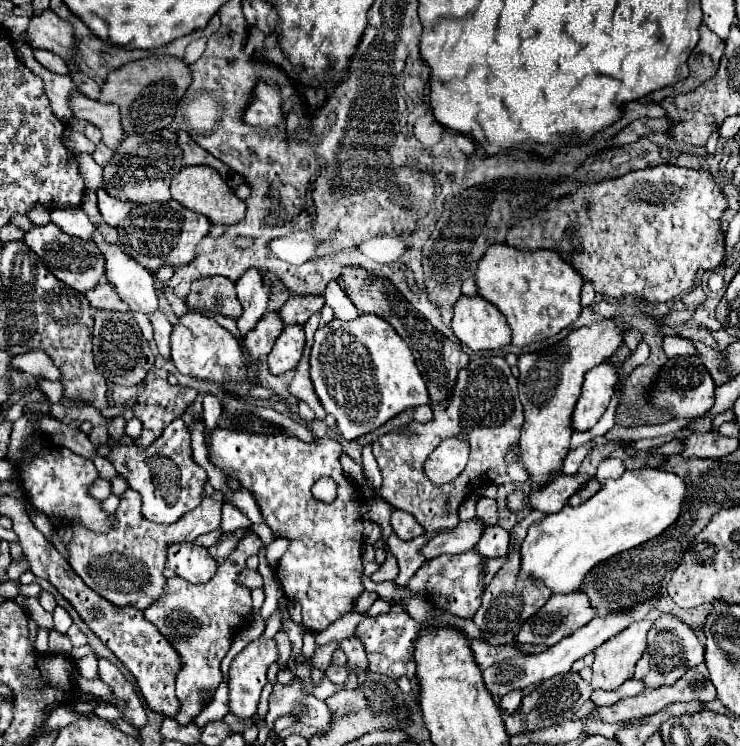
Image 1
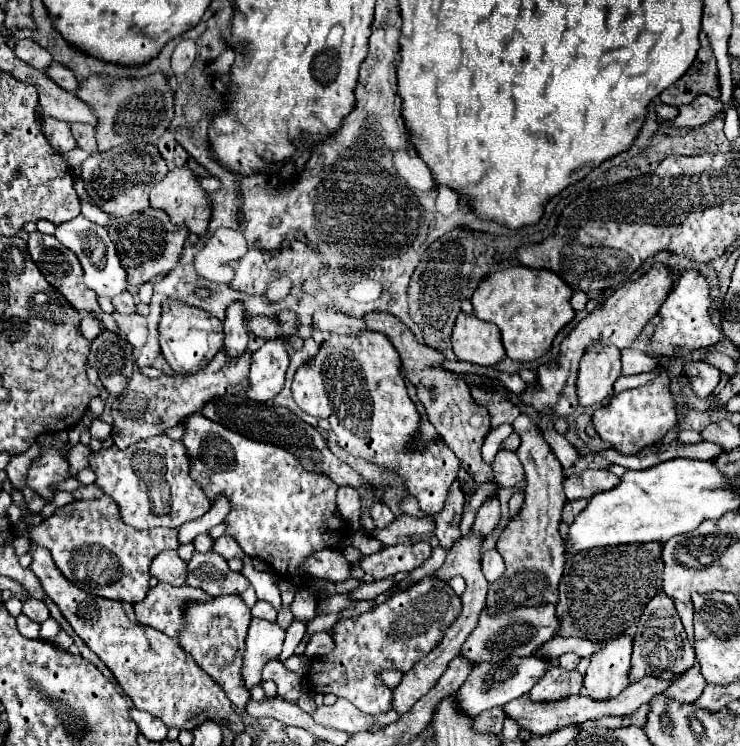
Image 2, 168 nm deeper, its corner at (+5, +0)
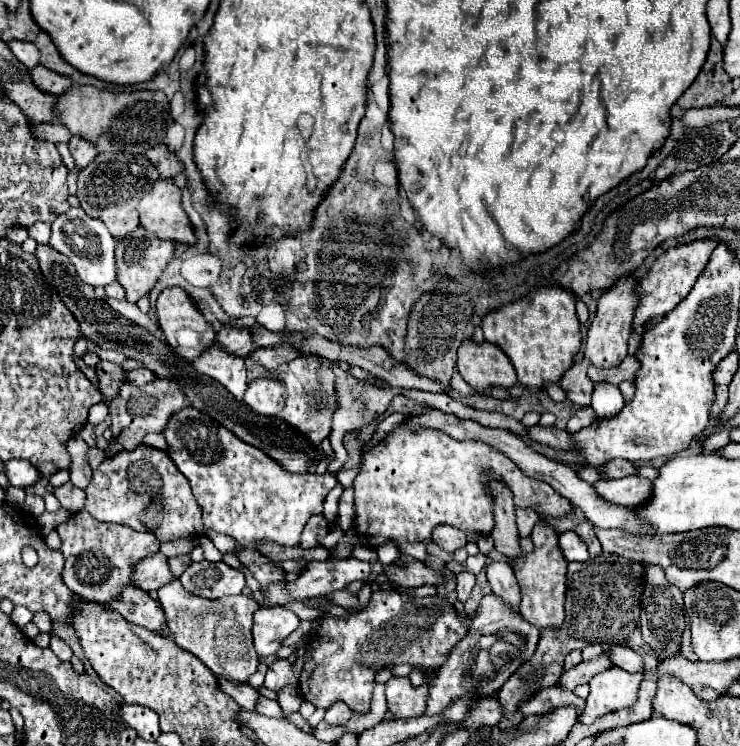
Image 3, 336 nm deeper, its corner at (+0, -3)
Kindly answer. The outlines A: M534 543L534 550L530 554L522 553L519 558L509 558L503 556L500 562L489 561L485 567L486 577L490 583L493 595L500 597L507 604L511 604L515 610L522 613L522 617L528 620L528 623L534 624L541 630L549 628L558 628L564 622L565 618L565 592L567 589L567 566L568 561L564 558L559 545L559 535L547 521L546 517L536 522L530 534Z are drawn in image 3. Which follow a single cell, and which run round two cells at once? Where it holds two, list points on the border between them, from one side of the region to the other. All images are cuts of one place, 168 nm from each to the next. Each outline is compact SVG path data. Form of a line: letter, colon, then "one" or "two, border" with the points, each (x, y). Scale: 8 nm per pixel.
A: two, border (501, 561), (505, 561), (513, 571), (519, 589), (519, 609)

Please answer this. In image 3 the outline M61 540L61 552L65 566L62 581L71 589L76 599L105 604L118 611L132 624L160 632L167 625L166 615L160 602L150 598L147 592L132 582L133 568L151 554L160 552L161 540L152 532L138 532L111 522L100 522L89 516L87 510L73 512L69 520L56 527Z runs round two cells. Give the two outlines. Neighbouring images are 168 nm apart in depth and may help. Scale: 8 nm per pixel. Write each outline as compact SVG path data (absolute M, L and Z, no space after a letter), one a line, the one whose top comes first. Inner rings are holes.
M84 509L73 512L70 519L61 522L55 530L65 559L62 581L71 589L74 598L91 600L92 603L120 601L124 588L135 587L132 576L136 564L160 552L161 540L152 532L138 532L123 524L100 522Z
M126 587L121 592L121 600L107 603L113 611L118 611L132 624L160 632L167 625L166 615L160 602L150 598L147 592L138 587Z

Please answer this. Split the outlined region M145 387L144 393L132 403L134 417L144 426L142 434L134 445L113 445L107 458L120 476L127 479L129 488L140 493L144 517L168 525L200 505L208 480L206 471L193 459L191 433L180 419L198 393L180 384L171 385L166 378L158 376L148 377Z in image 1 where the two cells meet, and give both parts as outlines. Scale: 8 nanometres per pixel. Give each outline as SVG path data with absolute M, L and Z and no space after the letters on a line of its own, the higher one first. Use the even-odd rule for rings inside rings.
M148 377L142 393L132 403L134 417L143 423L142 434L135 444L151 445L172 421L180 418L197 398L195 389L171 385L166 378Z
M180 418L166 426L151 445L113 445L107 458L120 476L127 479L129 488L140 493L143 515L148 520L172 524L202 502L208 477L206 471L193 459L191 433L186 422Z

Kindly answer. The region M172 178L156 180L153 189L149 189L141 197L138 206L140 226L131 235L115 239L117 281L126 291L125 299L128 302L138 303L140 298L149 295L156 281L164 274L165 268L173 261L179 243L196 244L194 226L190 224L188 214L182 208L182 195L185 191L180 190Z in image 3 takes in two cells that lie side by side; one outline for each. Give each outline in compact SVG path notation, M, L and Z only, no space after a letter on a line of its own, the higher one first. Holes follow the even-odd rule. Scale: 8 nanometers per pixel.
M173 177L159 178L149 189L138 206L140 226L162 240L175 240L176 243L196 244L194 226L182 208L182 195L185 192L174 184Z
M141 226L137 227L131 235L123 236L123 239L116 238L115 241L117 243L115 249L117 281L126 291L125 299L128 302L138 303L140 298L149 295L156 281L164 274L165 268L173 261L174 252L179 243L175 240L162 240Z

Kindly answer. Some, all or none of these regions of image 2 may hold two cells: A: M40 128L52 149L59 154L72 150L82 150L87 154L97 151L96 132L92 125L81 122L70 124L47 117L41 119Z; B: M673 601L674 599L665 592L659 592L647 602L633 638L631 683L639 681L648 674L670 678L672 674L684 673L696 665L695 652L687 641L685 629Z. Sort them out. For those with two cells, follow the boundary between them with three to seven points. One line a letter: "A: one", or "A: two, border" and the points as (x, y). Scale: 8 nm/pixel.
A: two, border (71, 124), (71, 136), (78, 149)
B: one

